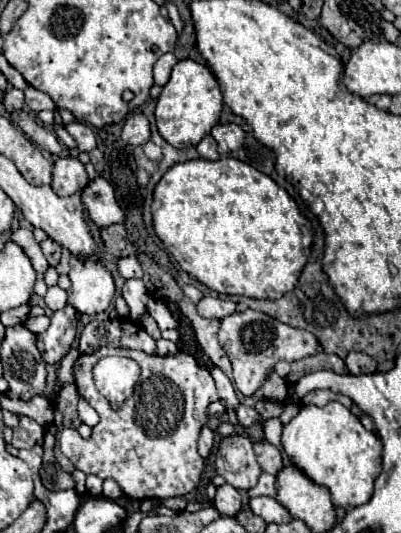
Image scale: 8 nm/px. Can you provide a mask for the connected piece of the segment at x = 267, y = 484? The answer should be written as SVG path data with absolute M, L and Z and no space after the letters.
M263 473L257 481L255 487L249 489L249 497L261 497L261 495L267 495L267 497L275 497L275 477L269 475L269 473Z

